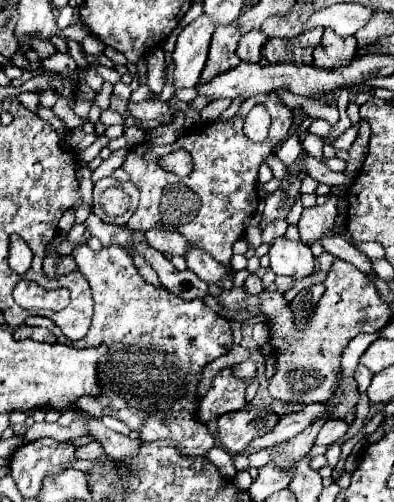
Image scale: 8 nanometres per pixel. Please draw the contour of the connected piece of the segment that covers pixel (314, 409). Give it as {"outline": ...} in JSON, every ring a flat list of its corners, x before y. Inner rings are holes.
{"outline":[[322,402,318,404,308,404,304,406,300,412,292,412,292,414,286,414,278,420,278,424,272,428,272,432,268,432,266,436,258,436,250,442,248,446,248,452,256,452,256,450,262,450,262,448,268,448,268,446,274,446,278,442,284,442,296,434,300,434,312,420,316,420,320,414,324,412,324,406]]}

